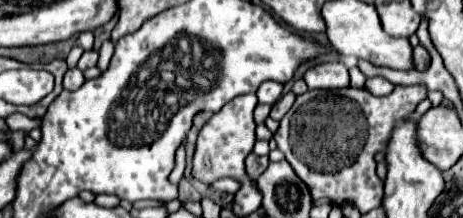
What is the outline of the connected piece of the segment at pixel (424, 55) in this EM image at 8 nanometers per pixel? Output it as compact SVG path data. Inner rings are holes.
M417 45L417 47L413 49L413 65L415 65L415 69L417 69L417 71L425 71L427 65L429 65L429 61L431 61L429 53L427 53L421 45Z

